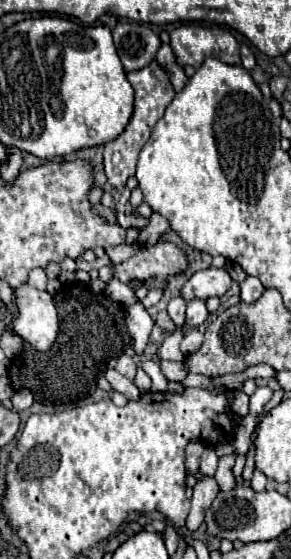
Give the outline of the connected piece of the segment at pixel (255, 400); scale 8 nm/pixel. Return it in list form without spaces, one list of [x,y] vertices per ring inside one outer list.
[[[268,386],[258,388],[258,390],[250,396],[250,414],[254,414],[254,416],[256,416],[256,414],[260,414],[260,412],[262,412],[262,406],[270,402],[272,394],[274,394],[274,390],[272,390],[272,388],[268,388]]]

